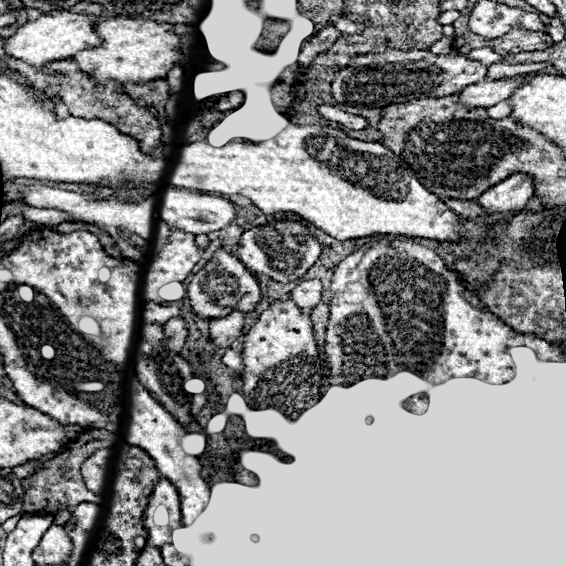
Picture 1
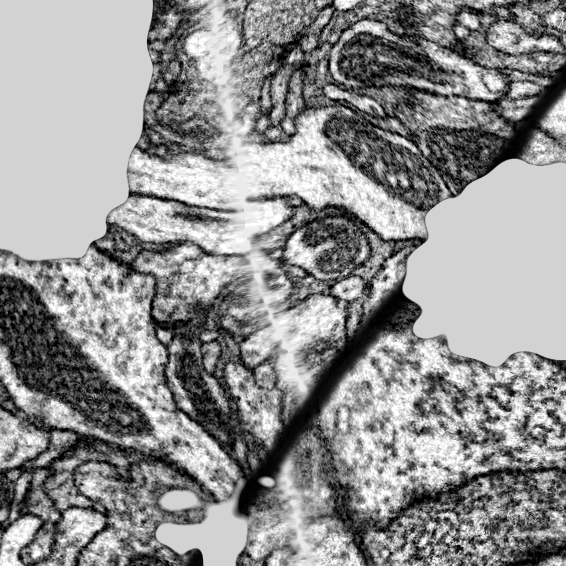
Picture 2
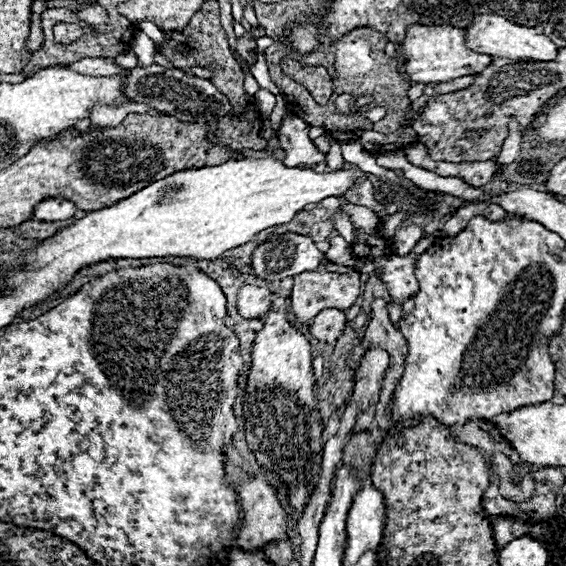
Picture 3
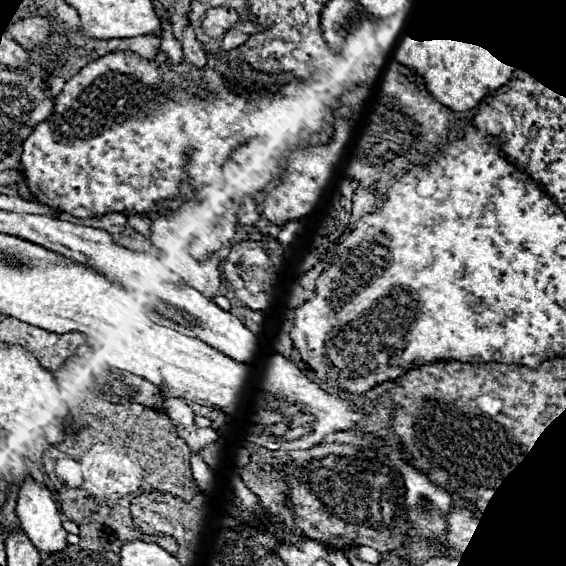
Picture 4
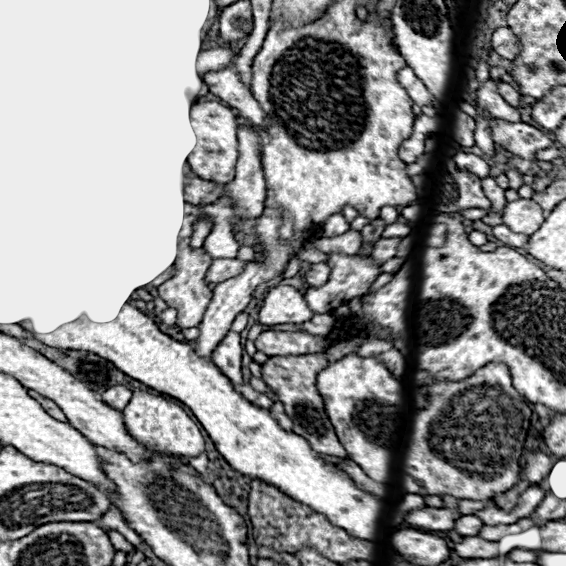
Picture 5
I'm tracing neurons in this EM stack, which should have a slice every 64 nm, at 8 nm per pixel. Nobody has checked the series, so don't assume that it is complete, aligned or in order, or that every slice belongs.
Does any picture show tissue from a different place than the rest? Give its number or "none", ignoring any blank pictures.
5

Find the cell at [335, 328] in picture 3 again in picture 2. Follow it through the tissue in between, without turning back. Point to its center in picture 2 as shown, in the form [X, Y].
[257, 348]

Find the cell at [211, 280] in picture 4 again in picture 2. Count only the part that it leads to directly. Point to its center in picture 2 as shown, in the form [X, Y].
[186, 276]

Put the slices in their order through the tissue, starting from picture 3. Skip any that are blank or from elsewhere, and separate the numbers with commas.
3, 1, 2, 4

